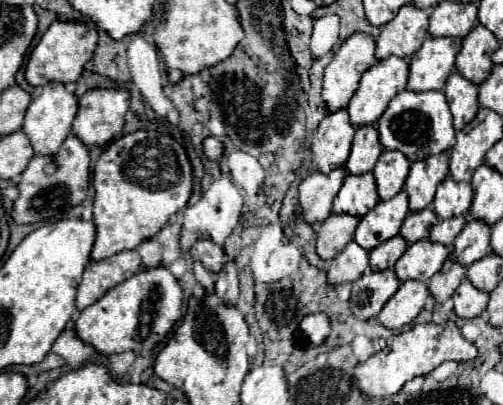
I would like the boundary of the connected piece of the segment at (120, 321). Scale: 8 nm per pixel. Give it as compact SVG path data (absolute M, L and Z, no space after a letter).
M163 266L153 270L139 270L133 278L109 290L101 300L87 306L73 324L73 332L85 344L91 344L99 354L111 356L133 350L137 354L153 350L165 340L167 332L181 318L183 290L177 278Z

